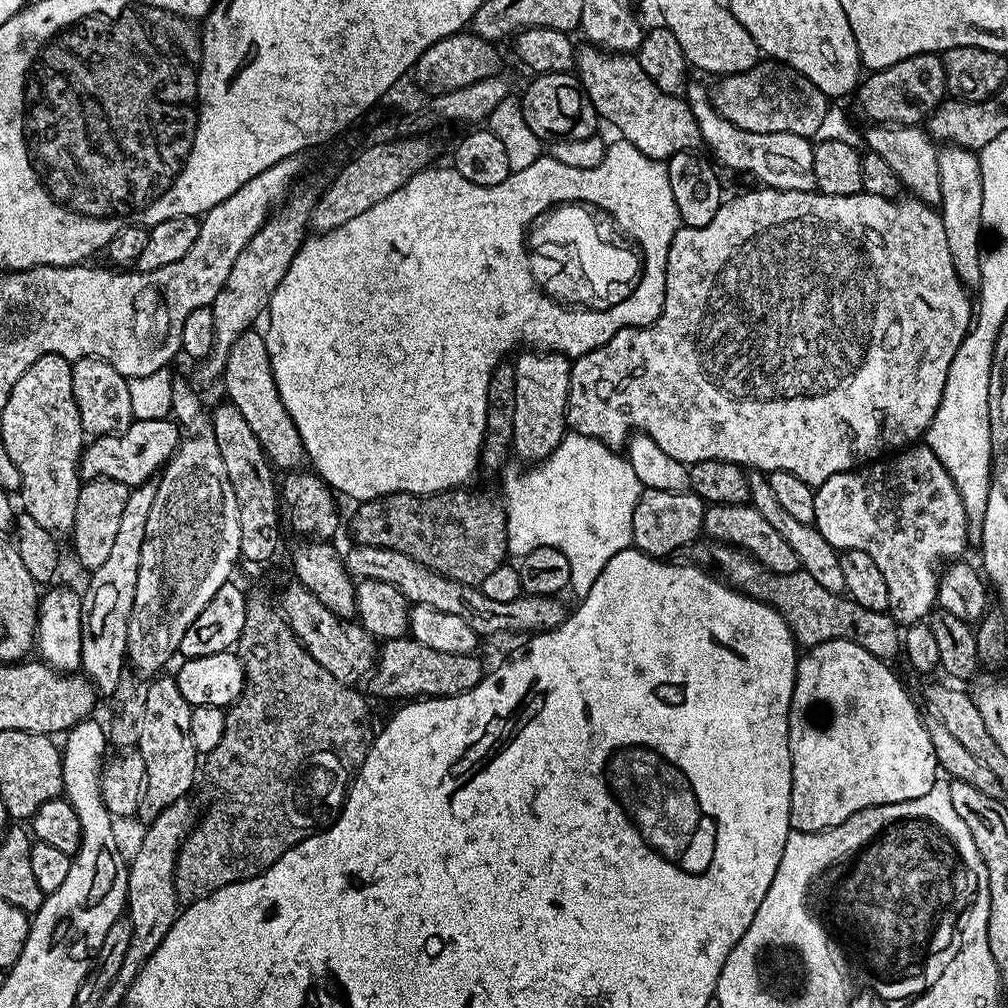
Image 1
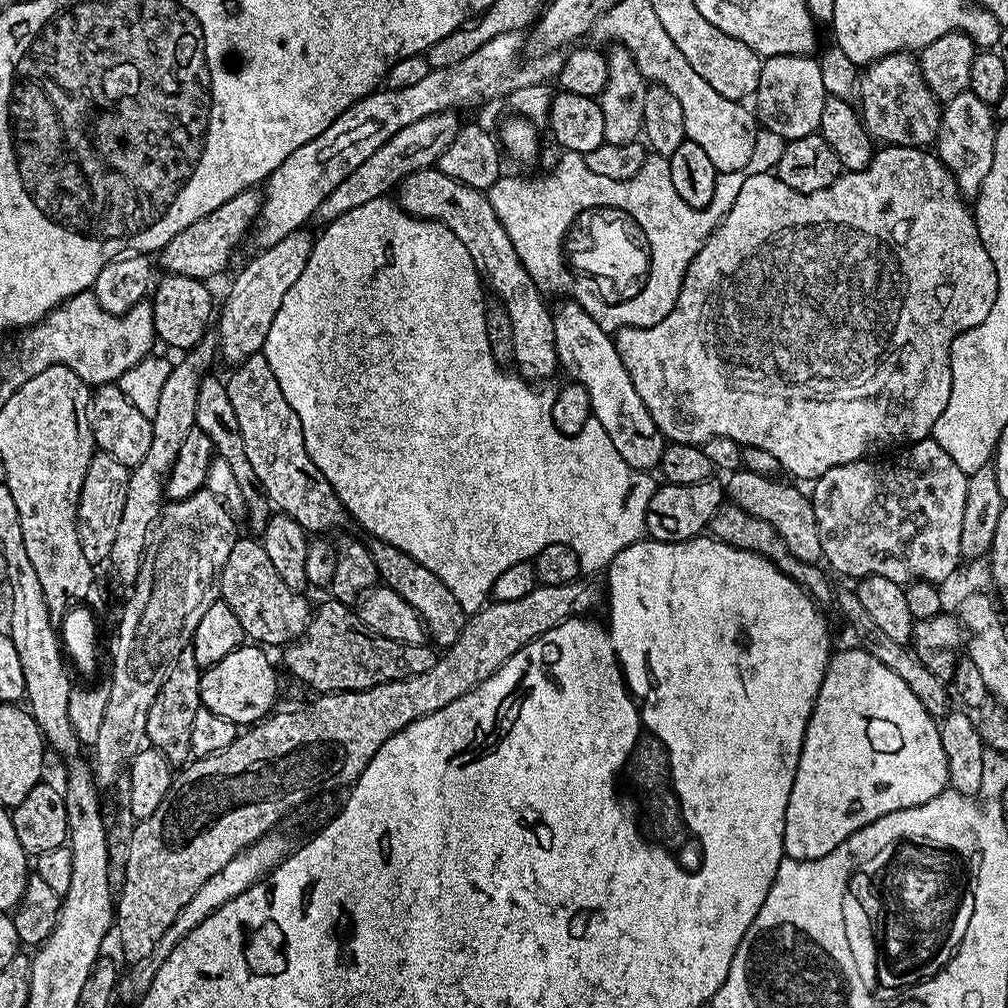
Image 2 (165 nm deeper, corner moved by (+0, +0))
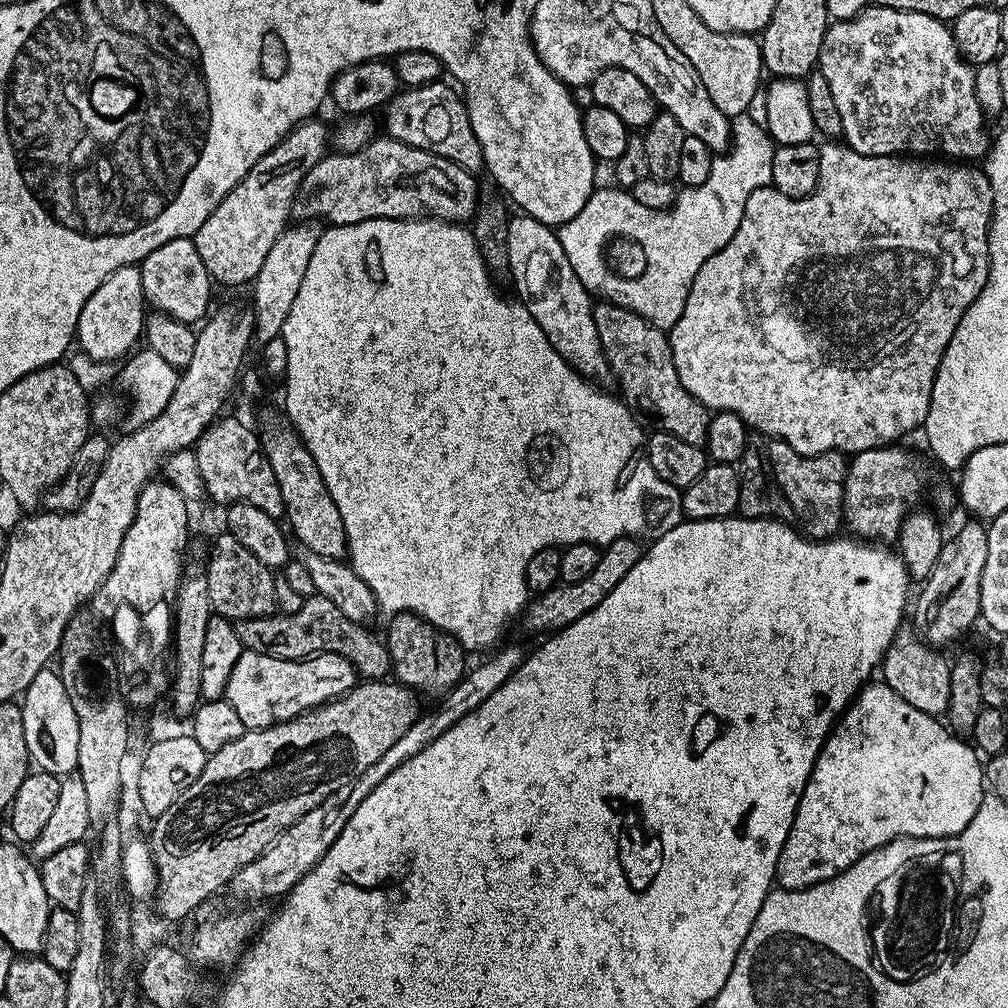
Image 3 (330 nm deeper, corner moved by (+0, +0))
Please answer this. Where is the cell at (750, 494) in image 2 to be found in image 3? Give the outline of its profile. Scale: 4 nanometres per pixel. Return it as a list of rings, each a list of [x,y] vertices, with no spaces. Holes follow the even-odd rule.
[[[775,438],[767,441],[766,459],[772,477],[790,502],[793,513],[808,519],[809,537],[827,540],[835,537],[842,528],[844,518],[844,476],[848,473],[848,460],[842,452],[823,452],[817,456],[803,456],[784,440]]]

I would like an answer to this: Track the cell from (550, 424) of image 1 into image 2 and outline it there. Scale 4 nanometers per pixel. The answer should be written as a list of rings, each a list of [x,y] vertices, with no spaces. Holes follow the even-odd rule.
[[[433,166],[412,172],[399,185],[398,203],[410,216],[421,220],[436,220],[445,224],[466,246],[470,262],[486,278],[487,287],[499,304],[510,314],[510,327],[514,333],[514,368],[525,381],[544,380],[558,372],[560,359],[554,346],[553,309],[544,305],[544,298],[510,242],[510,234],[502,226],[494,206],[481,189],[471,188],[440,172]],[[489,284],[489,285],[488,285]],[[517,368],[517,369],[516,369]]]

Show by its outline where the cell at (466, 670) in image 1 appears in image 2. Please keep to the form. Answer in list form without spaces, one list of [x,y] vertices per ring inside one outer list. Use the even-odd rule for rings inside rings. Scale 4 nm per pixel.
[[[335,598],[328,601],[320,609],[311,613],[308,629],[299,640],[287,645],[284,664],[304,684],[313,688],[313,693],[327,694],[330,692],[357,692],[373,688],[386,682],[414,678],[414,674],[426,674],[430,666],[434,666],[437,653],[427,643],[407,644],[394,642],[390,638],[373,636],[370,626],[362,622],[359,611],[353,610],[349,605]]]

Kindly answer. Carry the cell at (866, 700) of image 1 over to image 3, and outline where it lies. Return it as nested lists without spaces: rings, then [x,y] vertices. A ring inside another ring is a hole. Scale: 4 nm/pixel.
[[[872,682],[861,688],[856,699],[844,709],[843,716],[836,721],[832,733],[824,741],[822,750],[814,762],[810,778],[802,790],[798,810],[794,814],[792,829],[782,846],[782,854],[778,858],[775,883],[781,888],[788,889],[789,892],[799,888],[809,888],[818,882],[826,882],[830,878],[834,878],[838,873],[848,869],[859,856],[864,856],[875,848],[886,846],[892,840],[903,836],[913,836],[914,838],[958,836],[962,830],[966,830],[966,826],[970,826],[970,818],[974,818],[974,814],[978,814],[978,806],[986,795],[982,760],[977,749],[971,743],[961,744],[960,741],[955,740],[958,738],[943,723],[940,725],[940,722],[935,716],[926,714],[922,710],[914,710],[914,706],[910,706],[910,702],[898,698],[898,694],[894,694],[894,690],[890,690],[883,682],[877,682],[877,684]]]

